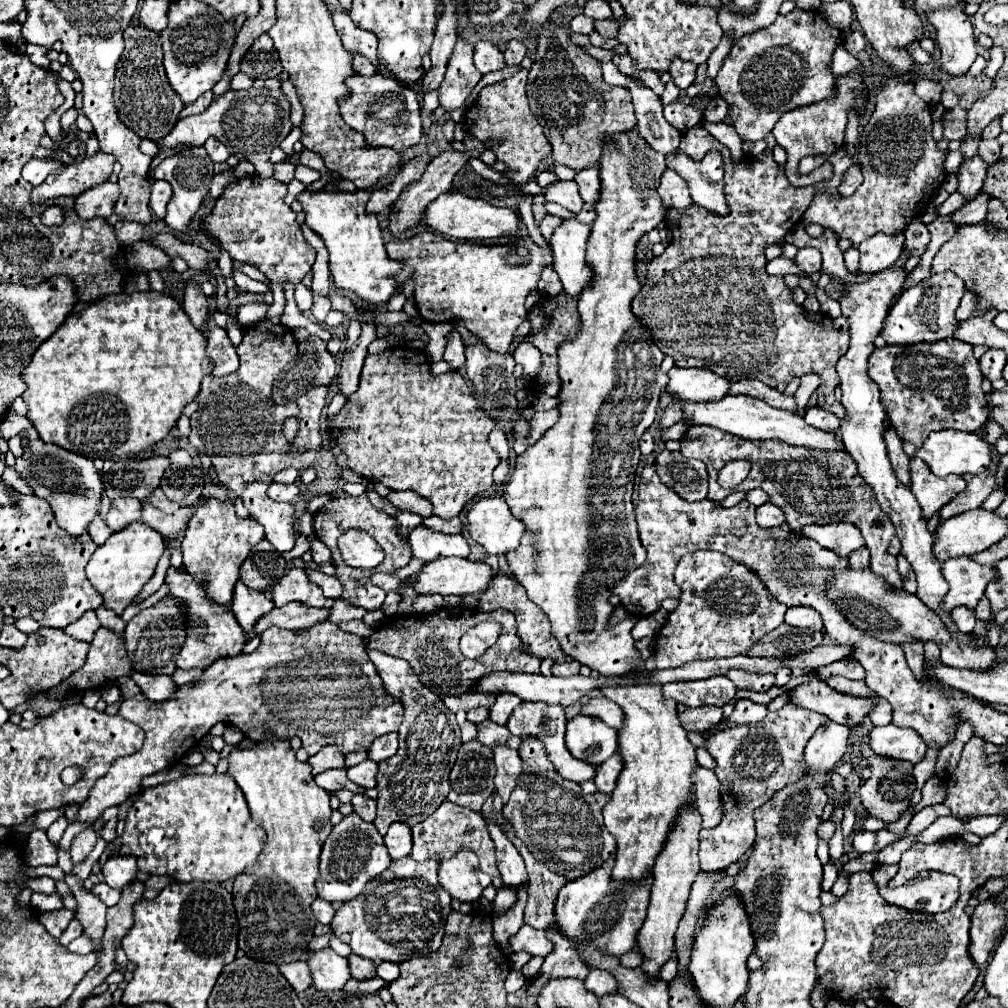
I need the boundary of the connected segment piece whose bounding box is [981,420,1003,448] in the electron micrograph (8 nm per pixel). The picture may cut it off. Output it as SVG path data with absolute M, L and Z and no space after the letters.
M989 420L989 422L983 426L981 436L983 436L989 444L993 444L993 448L995 448L995 440L1001 436L1001 432L1003 432L1003 428L1001 428L995 420Z

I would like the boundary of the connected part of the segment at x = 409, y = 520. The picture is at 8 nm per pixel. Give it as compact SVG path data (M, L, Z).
M397 510L395 520L397 520L399 528L401 528L401 530L399 530L401 536L407 536L407 534L421 522L421 518L419 518L417 514L409 514L409 512L405 512L405 510Z

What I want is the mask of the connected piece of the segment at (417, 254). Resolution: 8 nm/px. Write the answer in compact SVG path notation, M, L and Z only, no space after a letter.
M419 232L409 238L407 256L403 260L409 262L409 268L415 272L415 304L419 310L419 316L427 322L453 322L463 320L467 330L477 334L485 344L495 352L507 352L511 338L517 330L517 326L527 318L525 312L525 298L531 290L537 288L537 280L541 276L541 270L551 264L551 252L545 252L539 248L533 240L517 240L511 244L499 244L499 246L479 246L479 244L463 244L447 240L435 232Z

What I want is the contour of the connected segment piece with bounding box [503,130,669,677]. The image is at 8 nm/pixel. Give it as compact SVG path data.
M627 132L627 134L621 134L617 136L617 140L613 140L613 144L605 144L605 156L601 156L601 168L599 168L599 174L601 174L601 200L599 204L595 204L595 210L597 210L597 220L593 222L591 226L591 236L589 236L589 242L587 242L587 262L589 266L593 268L593 282L591 286L587 286L581 296L579 296L579 304L577 304L577 310L579 310L579 316L581 316L581 334L567 342L567 344L561 344L559 346L559 376L561 376L561 382L563 382L563 388L561 388L561 404L559 404L559 412L561 412L561 418L559 422L549 428L533 446L529 446L521 456L517 456L517 462L515 462L515 470L513 474L509 476L509 480L505 482L503 486L503 498L507 500L513 516L517 516L525 526L527 526L527 532L525 536L521 538L521 544L517 550L509 552L507 560L509 560L509 568L511 572L519 578L521 586L527 590L527 596L531 602L535 602L545 614L547 618L551 620L551 632L553 636L559 640L561 648L565 654L573 656L577 662L581 662L581 665L588 666L591 670L598 671L602 676L625 676L625 674L631 674L633 672L647 672L645 666L643 666L643 660L639 658L637 650L635 650L635 640L631 638L631 628L635 626L636 619L634 617L628 617L621 620L617 624L617 628L605 628L605 620L609 620L609 612L613 612L613 606L607 602L607 598L611 596L611 588L613 588L613 582L621 580L627 572L639 568L643 562L645 562L645 548L641 546L639 542L639 536L637 536L637 526L635 526L635 514L633 514L633 502L631 502L631 496L633 496L633 480L635 480L635 472L637 472L637 464L639 464L639 438L643 432L647 432L647 428L655 422L657 418L657 400L659 400L659 392L661 388L667 384L667 374L663 374L659 370L659 364L661 360L665 358L665 354L655 346L649 330L633 316L631 308L629 308L629 302L633 300L633 296L637 296L637 292L641 290L641 284L635 276L635 244L637 240L649 232L651 228L655 228L667 214L667 210L663 208L661 204L661 198L657 196L657 184L659 184L659 178L661 174L665 172L667 164L665 164L665 156L655 152L641 136L639 132Z

